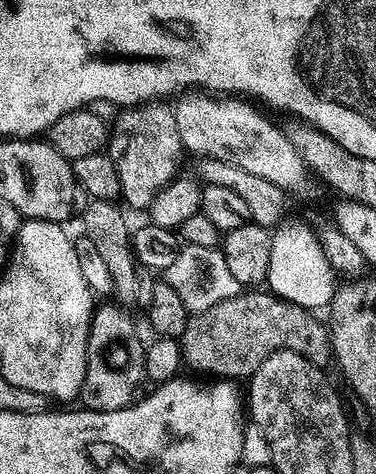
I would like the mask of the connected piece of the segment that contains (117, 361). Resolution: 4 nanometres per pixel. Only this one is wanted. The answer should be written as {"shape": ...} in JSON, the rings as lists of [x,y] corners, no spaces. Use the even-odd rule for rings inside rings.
{"shape":[[[118,305],[103,306],[91,315],[91,331],[87,337],[87,359],[81,402],[88,410],[113,412],[122,406],[132,405],[139,381],[144,381],[144,339],[139,339],[126,309]],[[132,397],[132,398],[131,398]]]}

